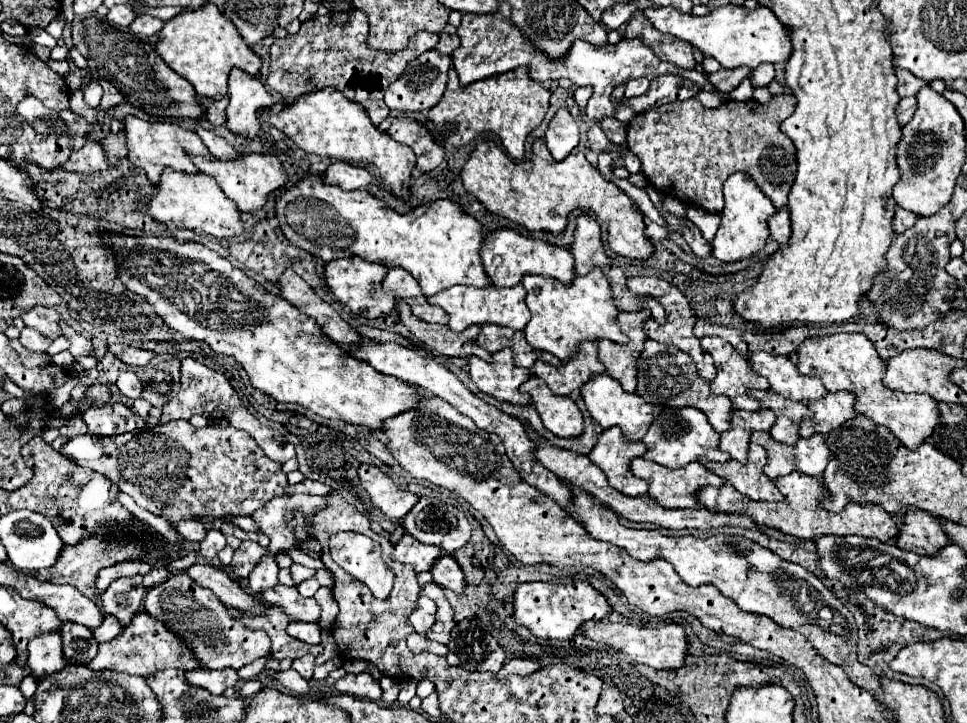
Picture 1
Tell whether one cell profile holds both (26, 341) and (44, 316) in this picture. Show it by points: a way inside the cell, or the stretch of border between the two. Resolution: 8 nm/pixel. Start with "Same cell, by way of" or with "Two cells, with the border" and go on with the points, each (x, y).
Two cells, with the border (26, 326), (36, 329), (39, 333), (42, 333), (43, 335), (45, 335), (45, 337), (48, 337), (50, 340), (52, 340)

